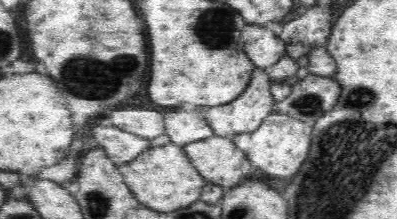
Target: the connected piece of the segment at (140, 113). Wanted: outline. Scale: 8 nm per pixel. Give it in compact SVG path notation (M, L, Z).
M145 105L115 109L109 113L109 121L121 129L150 140L165 133L163 114Z

